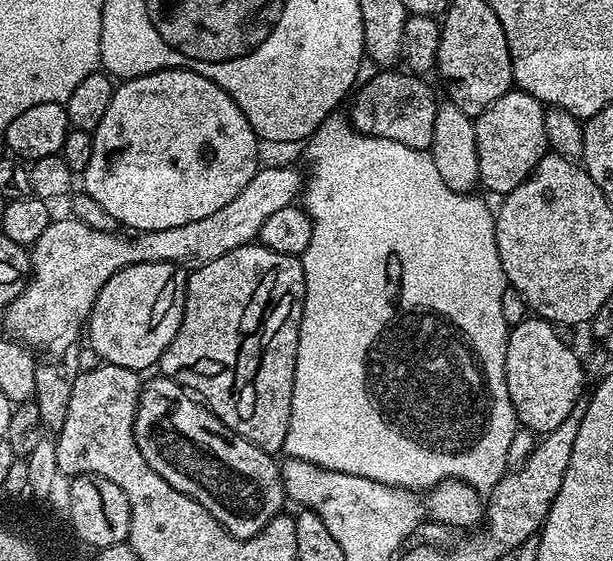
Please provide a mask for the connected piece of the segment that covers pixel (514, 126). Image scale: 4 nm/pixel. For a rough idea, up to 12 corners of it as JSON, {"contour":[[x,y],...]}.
{"contour":[[507,91],[475,116],[480,183],[510,194],[549,150],[545,104]]}

